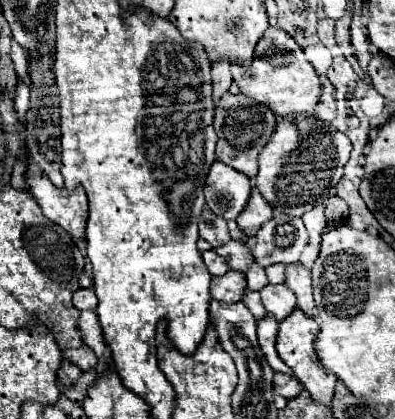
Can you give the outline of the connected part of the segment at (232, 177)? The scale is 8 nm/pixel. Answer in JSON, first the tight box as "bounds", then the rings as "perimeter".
{"bounds":[203,160,251,220],"perimeter":[[[215,160],[207,174],[203,190],[211,212],[225,220],[235,220],[249,200],[251,180],[231,166]]]}

